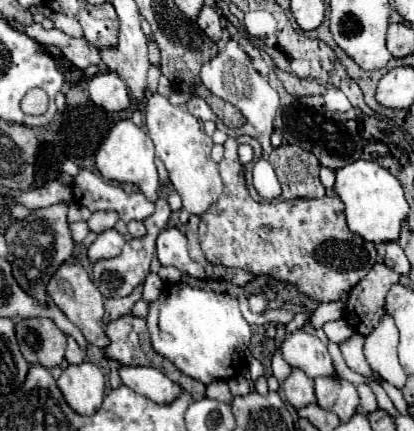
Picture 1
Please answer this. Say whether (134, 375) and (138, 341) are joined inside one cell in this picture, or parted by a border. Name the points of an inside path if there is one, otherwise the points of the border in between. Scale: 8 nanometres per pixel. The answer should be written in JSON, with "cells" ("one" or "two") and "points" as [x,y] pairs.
{"cells":"two","points":[[122,366],[156,368],[167,376],[169,380],[176,382],[182,388],[182,391]]}

